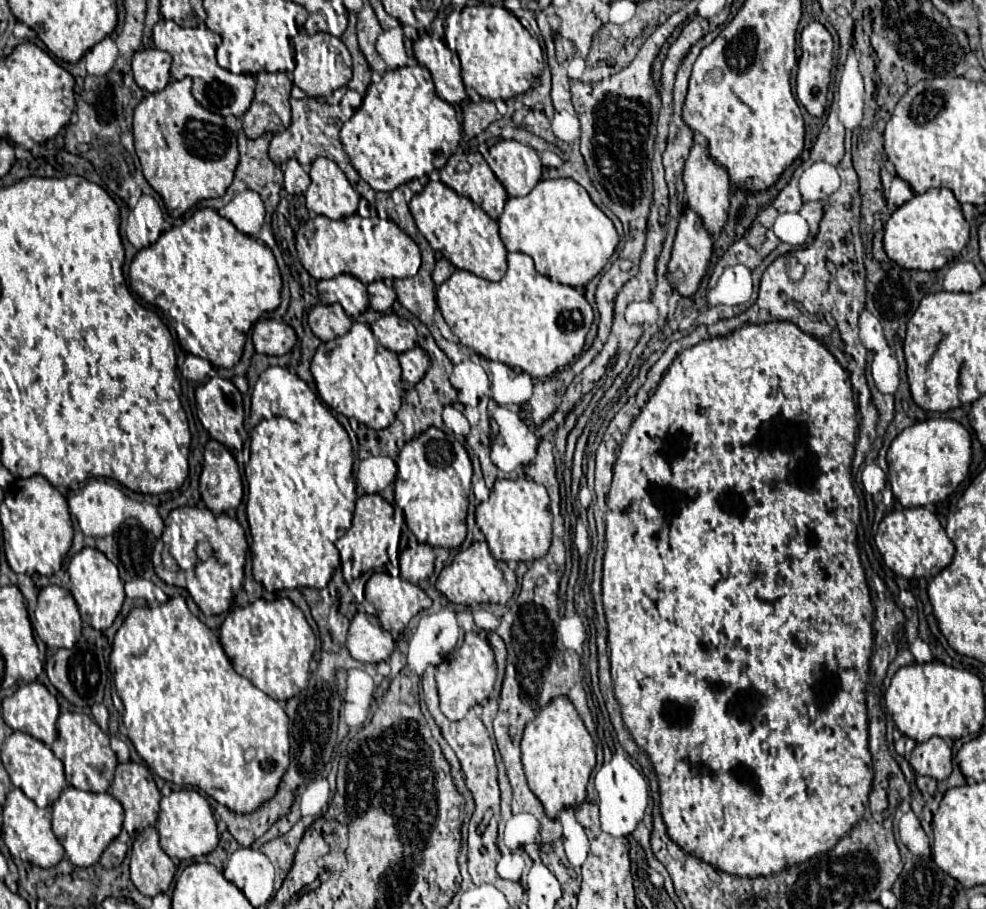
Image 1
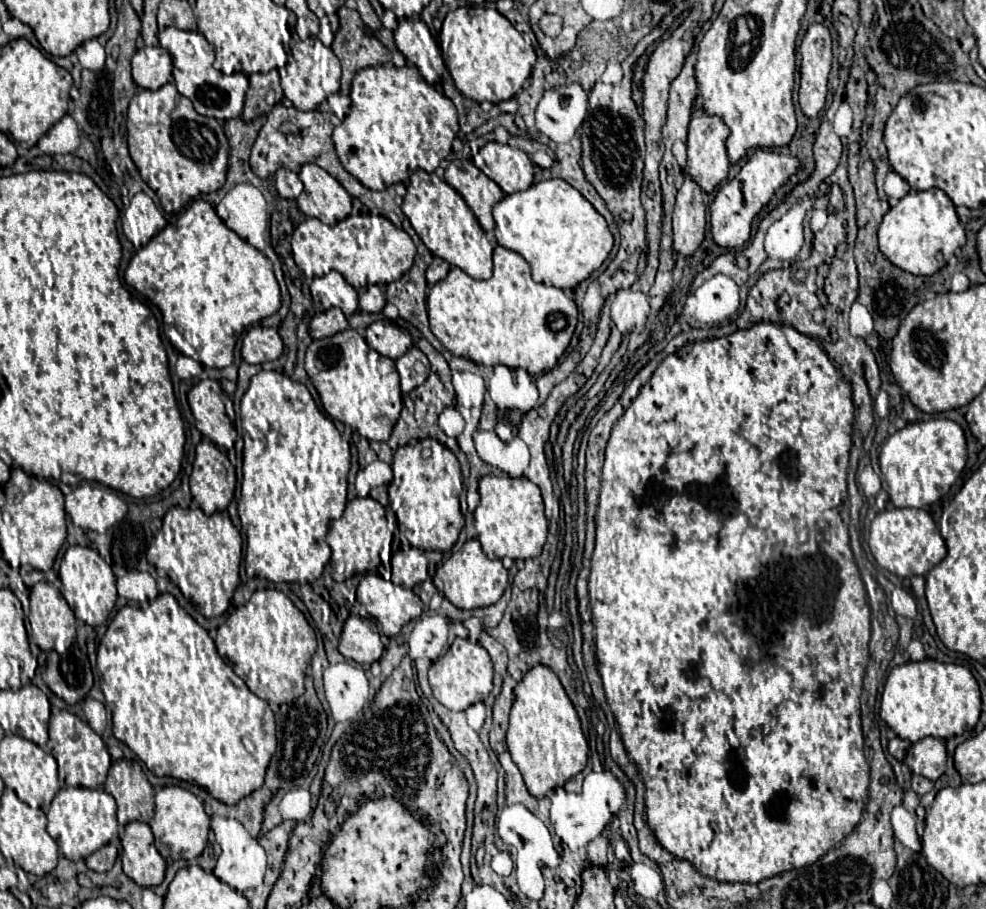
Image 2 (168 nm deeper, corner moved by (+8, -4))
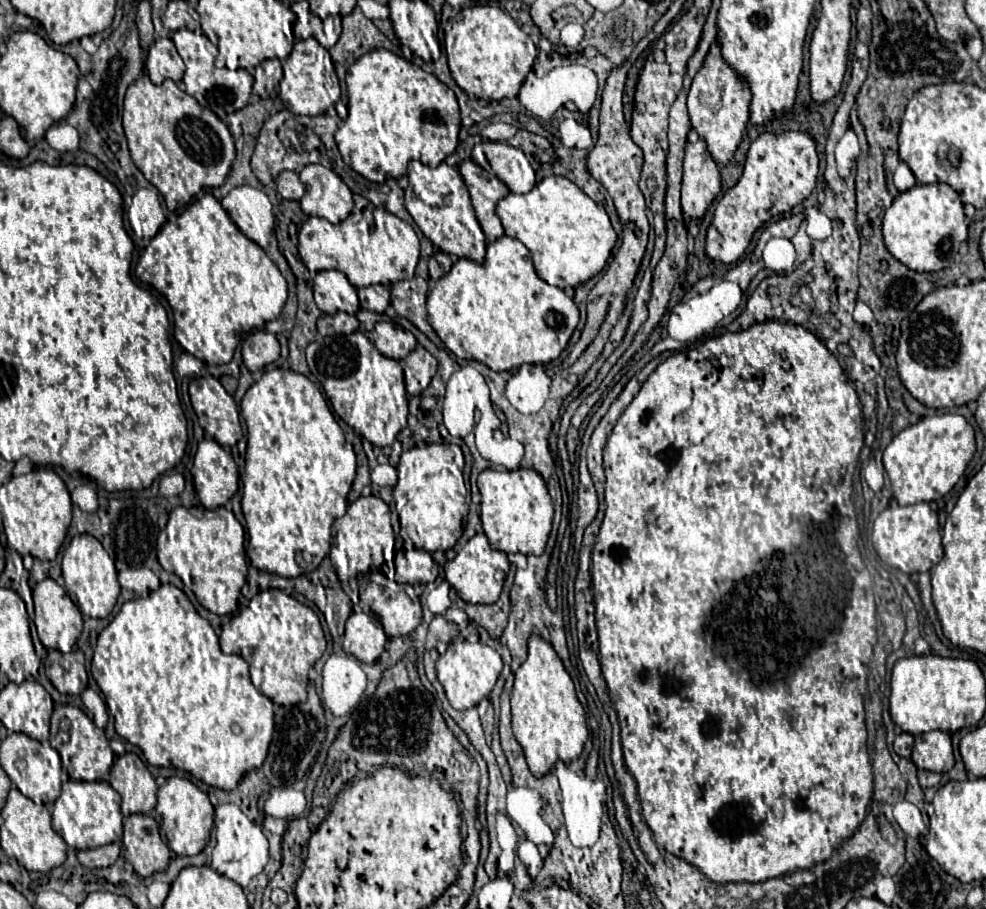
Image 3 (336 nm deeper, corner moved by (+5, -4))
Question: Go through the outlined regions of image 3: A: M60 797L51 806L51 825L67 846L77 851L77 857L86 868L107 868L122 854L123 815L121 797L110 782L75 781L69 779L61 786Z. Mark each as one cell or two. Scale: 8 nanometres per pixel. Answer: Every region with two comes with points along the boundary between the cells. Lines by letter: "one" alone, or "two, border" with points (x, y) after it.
A: two, border (119, 843), (109, 842), (97, 847), (77, 851)

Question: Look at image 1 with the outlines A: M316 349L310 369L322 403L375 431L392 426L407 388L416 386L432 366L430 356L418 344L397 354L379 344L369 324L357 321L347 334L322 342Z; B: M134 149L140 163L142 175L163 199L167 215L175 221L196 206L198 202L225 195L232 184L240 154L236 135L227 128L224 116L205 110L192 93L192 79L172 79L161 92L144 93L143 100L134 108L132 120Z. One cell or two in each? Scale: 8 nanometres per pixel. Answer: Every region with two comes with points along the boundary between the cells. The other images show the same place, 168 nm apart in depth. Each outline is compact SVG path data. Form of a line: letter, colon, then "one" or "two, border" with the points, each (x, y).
A: two, border (398, 354), (397, 359), (401, 368), (401, 380), (406, 388)
B: one

